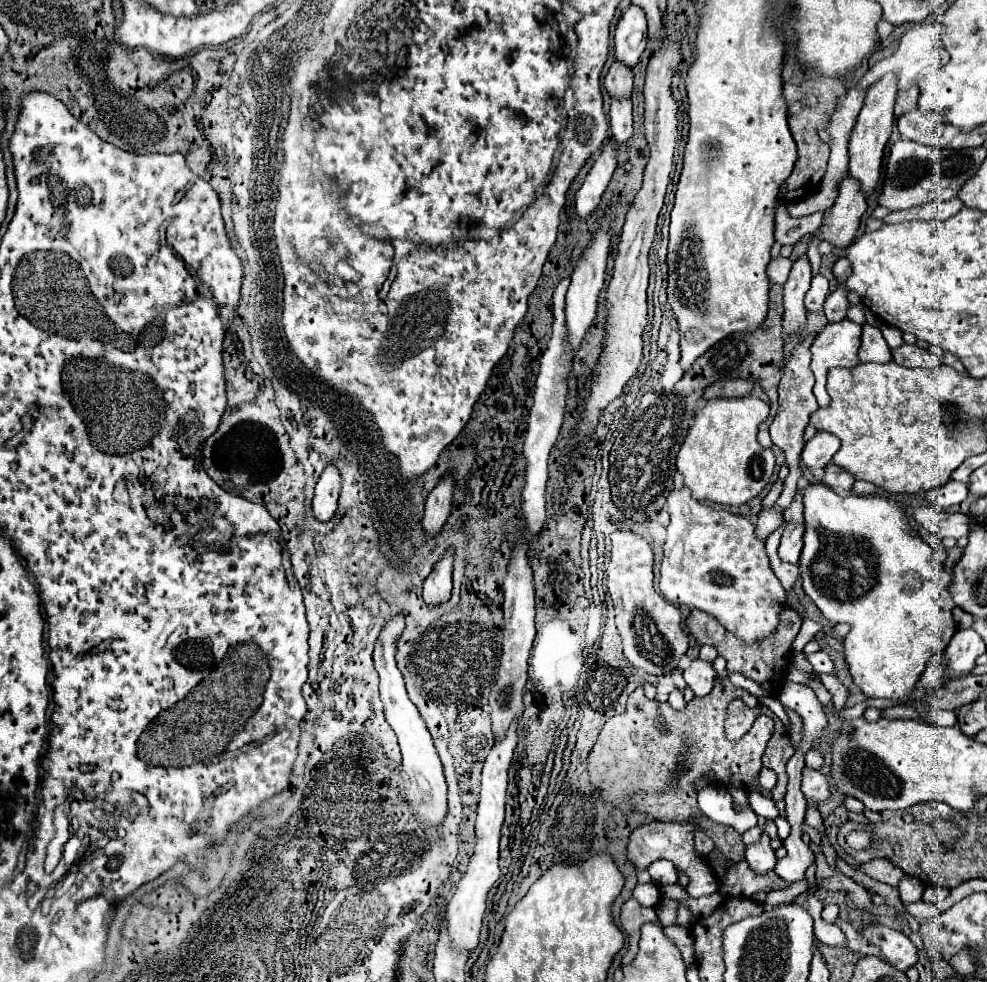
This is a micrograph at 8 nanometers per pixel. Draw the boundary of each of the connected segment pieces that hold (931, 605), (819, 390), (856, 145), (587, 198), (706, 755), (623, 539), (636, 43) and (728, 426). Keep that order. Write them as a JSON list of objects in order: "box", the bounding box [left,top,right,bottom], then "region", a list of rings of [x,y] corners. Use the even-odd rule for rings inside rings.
[{"box":[799,485,957,727],"region":[[[811,485],[801,493],[805,505],[805,547],[799,559],[801,585],[827,621],[851,625],[851,631],[845,637],[845,659],[855,685],[865,697],[901,701],[913,707],[921,721],[941,727],[953,726],[957,722],[954,711],[934,709],[909,699],[921,673],[925,671],[927,659],[943,653],[955,633],[957,625],[951,617],[955,603],[947,587],[951,585],[952,574],[945,569],[937,569],[939,565],[933,559],[931,547],[927,547],[919,533],[911,527],[901,503],[873,495],[851,493],[843,497],[825,485]]]},{"box":[811,319,863,407],"region":[[[849,319],[839,323],[829,323],[811,345],[811,371],[815,375],[813,393],[817,397],[819,407],[829,405],[829,395],[825,389],[827,371],[833,367],[855,367],[859,365],[857,351],[861,347],[861,331],[863,325],[857,325]]]},{"box":[849,75,897,195],"region":[[[885,75],[879,83],[875,83],[865,97],[863,109],[857,117],[857,123],[849,137],[849,175],[859,181],[863,195],[871,195],[881,177],[881,165],[885,155],[885,145],[893,131],[893,105],[897,95],[897,81],[895,75]]]},{"box":[575,143,617,217],"region":[[[609,143],[609,145],[605,145],[603,153],[591,167],[589,175],[585,177],[583,187],[577,191],[575,209],[581,217],[587,217],[589,213],[593,213],[599,207],[601,197],[603,197],[615,169],[617,169],[617,147],[613,143]]]},{"box":[589,677,761,821],"region":[[[727,677],[717,679],[711,695],[707,695],[703,699],[695,697],[691,703],[687,703],[687,707],[683,711],[675,711],[669,703],[649,701],[643,695],[641,687],[635,689],[629,695],[625,713],[615,715],[613,719],[609,719],[605,723],[605,727],[599,735],[599,741],[595,743],[595,747],[589,753],[591,783],[603,791],[603,799],[607,803],[611,803],[611,801],[623,801],[625,803],[627,801],[633,809],[643,811],[643,813],[659,819],[659,821],[691,821],[691,817],[699,813],[697,793],[693,791],[693,779],[697,779],[697,777],[705,777],[705,775],[713,773],[713,779],[723,783],[723,785],[753,789],[751,779],[761,769],[761,759],[751,759],[749,743],[743,745],[743,741],[729,741],[725,735],[727,705],[735,697],[743,699],[747,703],[747,707],[759,705],[759,701],[753,695],[749,695],[743,689],[733,687]],[[659,715],[665,719],[665,723],[669,727],[667,735],[659,733],[659,725],[655,723],[655,717],[659,717]]]},{"box":[607,531,689,677],"region":[[[615,531],[611,541],[613,549],[607,565],[607,589],[615,605],[623,653],[633,667],[655,677],[667,675],[679,667],[679,659],[689,647],[689,637],[681,627],[681,611],[653,587],[653,553],[649,543],[633,531]]]},{"box":[615,5,647,65],"region":[[[629,5],[627,11],[623,13],[623,17],[619,19],[617,23],[617,29],[615,29],[615,59],[623,61],[625,65],[637,65],[641,53],[645,51],[645,43],[647,43],[647,19],[643,17],[643,9],[641,7],[635,7],[635,5]]]},{"box":[677,397,775,505],"region":[[[757,397],[741,399],[711,399],[697,411],[695,421],[685,437],[683,447],[677,453],[677,469],[683,475],[691,497],[697,501],[711,501],[721,505],[745,505],[757,497],[769,483],[775,467],[775,455],[771,449],[763,449],[757,441],[759,425],[769,417],[769,405]]]}]

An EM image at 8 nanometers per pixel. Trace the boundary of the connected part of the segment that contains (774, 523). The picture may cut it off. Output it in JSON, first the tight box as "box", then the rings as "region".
{"box":[755,505,783,539],"region":[[[775,505],[761,509],[759,521],[757,521],[757,527],[755,527],[757,537],[767,539],[767,535],[773,533],[779,527],[779,523],[783,523],[783,515],[779,515],[779,509]]]}

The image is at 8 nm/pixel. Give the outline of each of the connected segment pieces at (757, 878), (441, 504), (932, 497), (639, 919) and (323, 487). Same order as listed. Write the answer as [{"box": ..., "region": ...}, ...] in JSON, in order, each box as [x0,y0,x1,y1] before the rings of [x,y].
[{"box":[721,859,789,897],"region":[[[743,859],[733,869],[727,871],[721,895],[729,897],[733,893],[735,897],[741,897],[741,895],[751,897],[757,891],[779,891],[779,889],[787,889],[787,887],[789,887],[789,883],[783,881],[775,871],[759,875],[759,873],[751,871],[747,861]]]},{"box":[421,475,453,537],"region":[[[445,475],[441,483],[429,493],[425,503],[425,515],[423,515],[421,527],[429,537],[435,537],[445,525],[451,513],[451,497],[453,497],[453,479]]]},{"box":[927,481,969,509],"region":[[[947,481],[943,487],[937,487],[933,491],[927,493],[927,499],[939,507],[939,509],[947,509],[951,505],[959,505],[961,501],[965,501],[969,495],[969,487],[967,483],[959,483],[959,481]]]},{"box":[621,899,661,965],"region":[[[629,899],[627,903],[623,903],[621,925],[629,935],[629,947],[627,947],[627,953],[623,955],[623,965],[629,965],[637,955],[637,943],[639,943],[639,935],[641,935],[639,933],[641,925],[643,923],[653,923],[653,921],[661,923],[657,919],[657,915],[655,915],[655,909],[645,909],[635,899]]]},{"box":[311,465,341,523],"region":[[[329,465],[317,485],[315,485],[315,495],[311,501],[311,509],[313,509],[313,517],[321,523],[327,523],[333,519],[335,509],[337,509],[337,499],[339,499],[339,491],[341,491],[341,477],[335,465]]]}]

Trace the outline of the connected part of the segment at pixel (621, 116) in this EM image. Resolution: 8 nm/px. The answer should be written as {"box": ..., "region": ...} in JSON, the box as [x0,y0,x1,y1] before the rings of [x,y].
{"box":[609,97,633,143],"region":[[[621,97],[611,101],[609,125],[615,143],[625,143],[633,135],[633,101],[631,97]]]}

